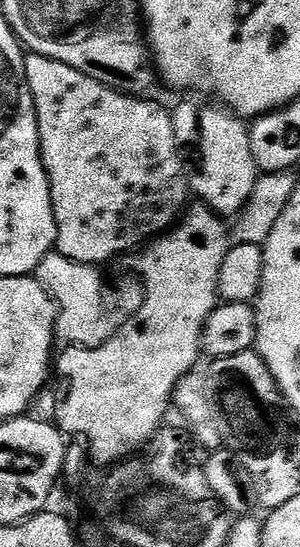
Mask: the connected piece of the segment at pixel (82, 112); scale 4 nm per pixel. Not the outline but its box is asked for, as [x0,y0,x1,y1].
[25,53,189,267]

